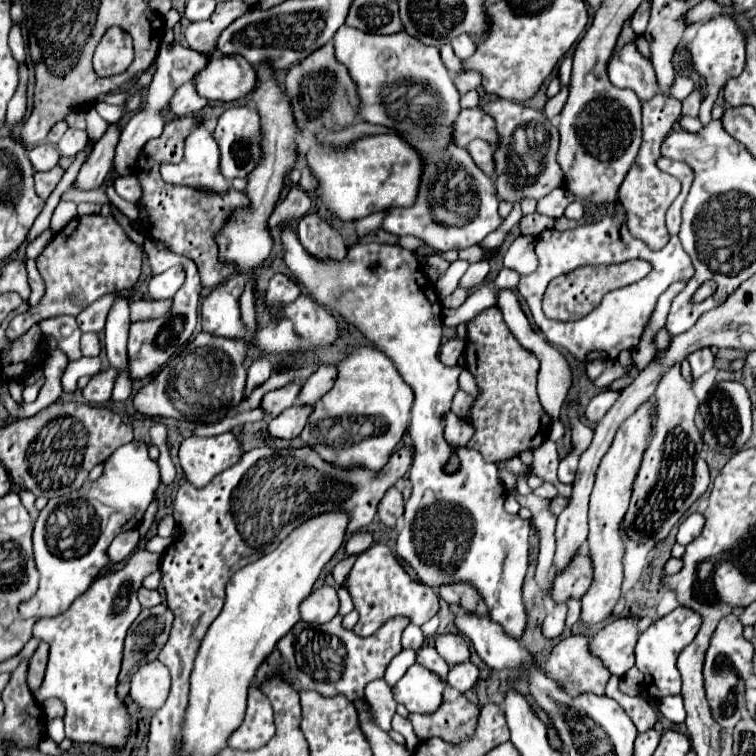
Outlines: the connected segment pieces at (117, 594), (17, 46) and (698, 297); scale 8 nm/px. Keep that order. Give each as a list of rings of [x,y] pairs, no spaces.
[[[137,550],[135,556],[127,560],[127,564],[115,572],[99,576],[85,594],[81,594],[67,612],[55,618],[39,620],[33,626],[33,638],[45,640],[49,644],[49,662],[43,684],[33,692],[39,704],[48,698],[59,698],[65,702],[65,736],[77,742],[101,742],[111,748],[121,748],[129,736],[129,716],[125,704],[117,698],[117,676],[123,656],[123,640],[133,624],[133,620],[141,612],[141,604],[137,600],[137,590],[143,584],[143,578],[160,567],[161,554],[151,554],[147,550]]]
[[[13,24],[11,32],[9,32],[9,48],[15,56],[17,62],[25,62],[27,60],[27,52],[25,52],[25,42],[23,42],[23,36],[21,36],[21,30],[17,24]]]
[[[707,280],[701,284],[700,288],[693,296],[693,302],[702,302],[705,298],[711,296],[715,292],[715,282],[713,280]]]

